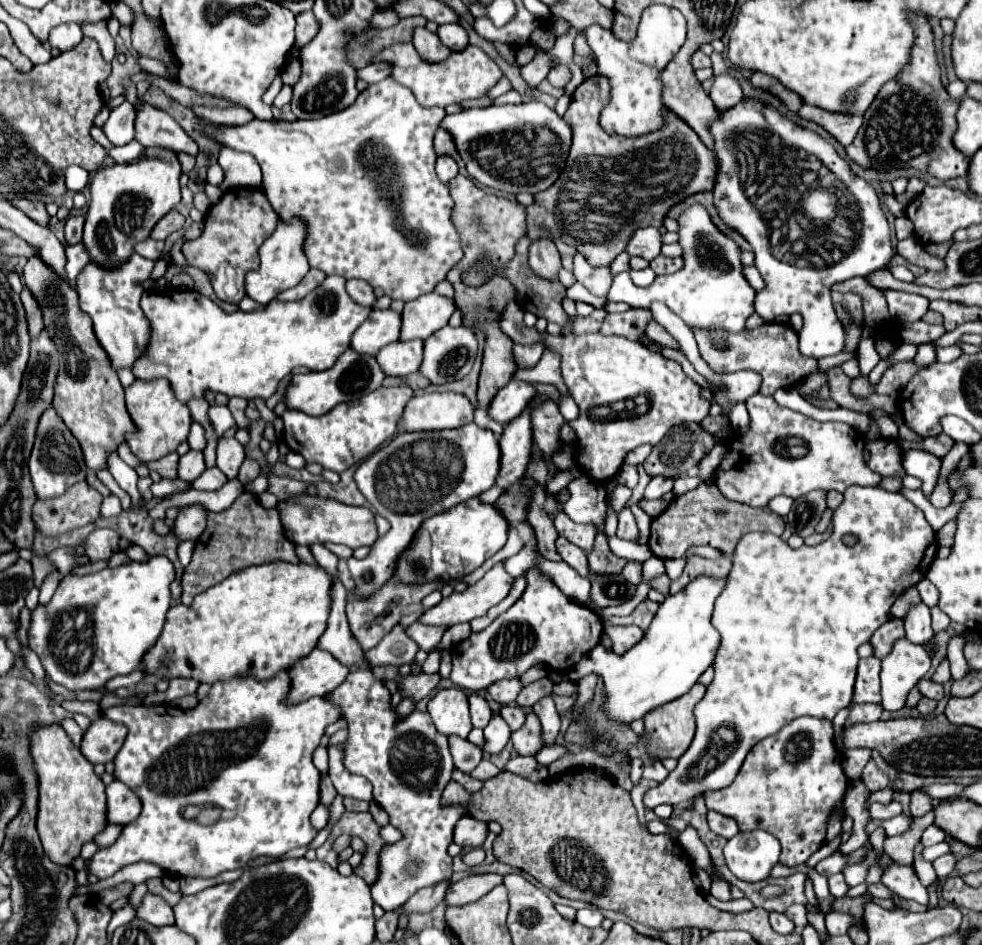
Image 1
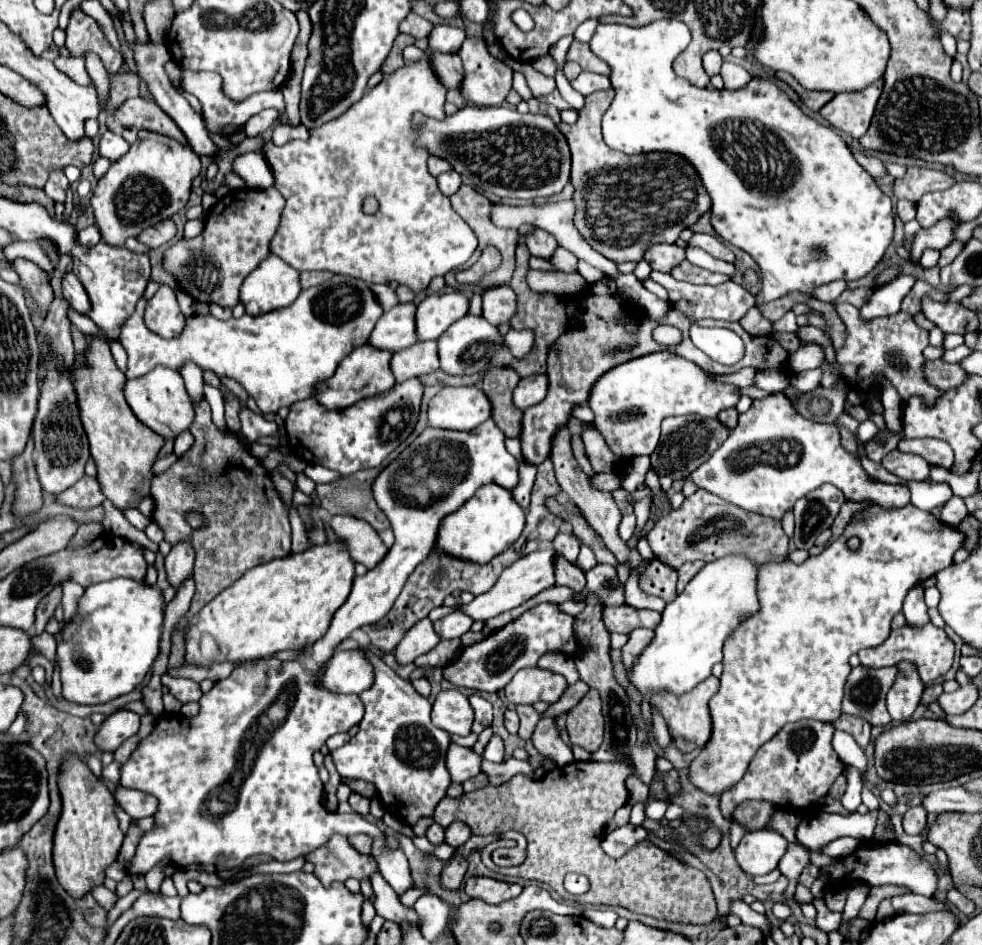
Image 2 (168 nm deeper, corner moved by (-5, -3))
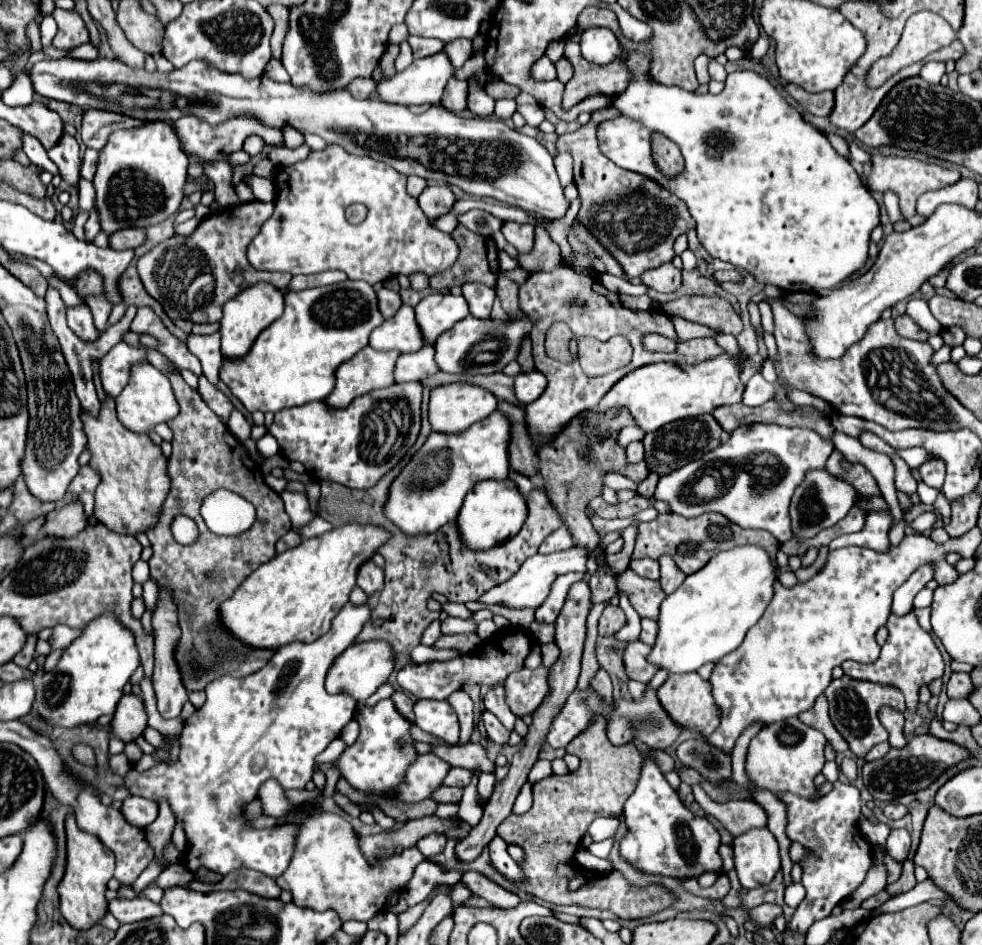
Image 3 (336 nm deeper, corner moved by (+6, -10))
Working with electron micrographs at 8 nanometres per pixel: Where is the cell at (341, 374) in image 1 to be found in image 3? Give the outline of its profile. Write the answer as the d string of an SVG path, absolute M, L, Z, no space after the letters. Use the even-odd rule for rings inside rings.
M364 347L356 357L344 361L336 369L336 385L324 401L334 409L344 409L360 395L392 385L392 369L398 355L396 351L374 351L372 347Z

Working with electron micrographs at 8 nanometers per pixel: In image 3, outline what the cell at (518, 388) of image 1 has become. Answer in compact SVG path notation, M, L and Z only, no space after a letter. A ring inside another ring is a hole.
M532 371L532 373L520 373L514 381L514 389L516 389L516 399L522 405L528 405L532 401L536 401L544 389L546 389L546 379L540 371Z

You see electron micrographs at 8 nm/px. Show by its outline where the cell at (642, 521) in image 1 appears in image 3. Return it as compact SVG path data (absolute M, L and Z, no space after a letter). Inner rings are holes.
M632 559L630 569L642 577L658 579L658 563L654 559Z

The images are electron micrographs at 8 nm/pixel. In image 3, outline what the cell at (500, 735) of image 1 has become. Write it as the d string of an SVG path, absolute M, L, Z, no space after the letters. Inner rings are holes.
M480 773L480 779L478 779L478 793L488 799L492 795L492 789L496 785L496 777L494 773Z

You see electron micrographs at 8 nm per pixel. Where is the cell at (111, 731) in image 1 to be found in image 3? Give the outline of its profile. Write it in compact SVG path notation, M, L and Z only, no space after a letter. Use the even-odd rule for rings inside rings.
M124 695L114 713L110 725L110 737L120 739L124 743L136 741L136 737L142 735L144 727L146 727L146 711L142 699L136 695Z

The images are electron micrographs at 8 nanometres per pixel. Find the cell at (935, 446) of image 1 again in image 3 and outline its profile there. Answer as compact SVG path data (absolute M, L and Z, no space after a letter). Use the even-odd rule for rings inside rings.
M930 455L930 459L920 465L920 477L930 487L940 489L944 483L944 473L946 473L946 463L936 455Z

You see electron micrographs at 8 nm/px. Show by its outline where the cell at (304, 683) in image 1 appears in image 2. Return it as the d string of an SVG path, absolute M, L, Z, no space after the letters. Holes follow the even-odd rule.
M337 650L327 662L321 684L331 692L361 694L373 686L373 680L375 672L363 650Z

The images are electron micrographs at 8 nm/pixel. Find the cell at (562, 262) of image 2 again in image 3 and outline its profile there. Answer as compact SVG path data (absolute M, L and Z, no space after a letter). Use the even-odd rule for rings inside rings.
M536 227L534 249L532 253L520 255L520 267L526 269L528 273L536 273L536 271L552 271L560 263L562 257L558 245L550 239L550 235L542 227Z

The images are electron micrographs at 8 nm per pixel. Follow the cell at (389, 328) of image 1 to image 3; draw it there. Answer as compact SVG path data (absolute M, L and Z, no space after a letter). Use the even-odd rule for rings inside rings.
M402 305L392 319L386 319L380 327L370 333L368 345L376 351L400 351L412 353L420 347L392 347L392 345L424 345L420 341L420 331L414 319L414 309L410 305Z

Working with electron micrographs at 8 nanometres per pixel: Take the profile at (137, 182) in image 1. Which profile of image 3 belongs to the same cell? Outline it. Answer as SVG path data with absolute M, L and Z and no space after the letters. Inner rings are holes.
M150 121L136 129L112 133L92 179L96 189L94 209L106 235L130 227L158 225L174 215L184 197L188 155L180 149L174 129L164 121Z

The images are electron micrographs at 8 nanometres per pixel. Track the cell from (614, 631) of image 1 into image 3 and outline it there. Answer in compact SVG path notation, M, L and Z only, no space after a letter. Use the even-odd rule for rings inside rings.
M642 641L628 643L628 647L624 651L624 669L630 679L640 681L640 683L648 683L652 679L652 675L658 671L654 665L650 665L646 661L646 655L650 651L652 651L652 647Z

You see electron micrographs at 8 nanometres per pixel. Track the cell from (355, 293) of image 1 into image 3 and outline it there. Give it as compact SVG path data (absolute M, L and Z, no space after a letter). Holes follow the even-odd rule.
M390 289L378 291L378 309L384 315L384 319L394 317L394 313L400 309L400 305L402 305L402 299L400 299L398 293L394 293Z

